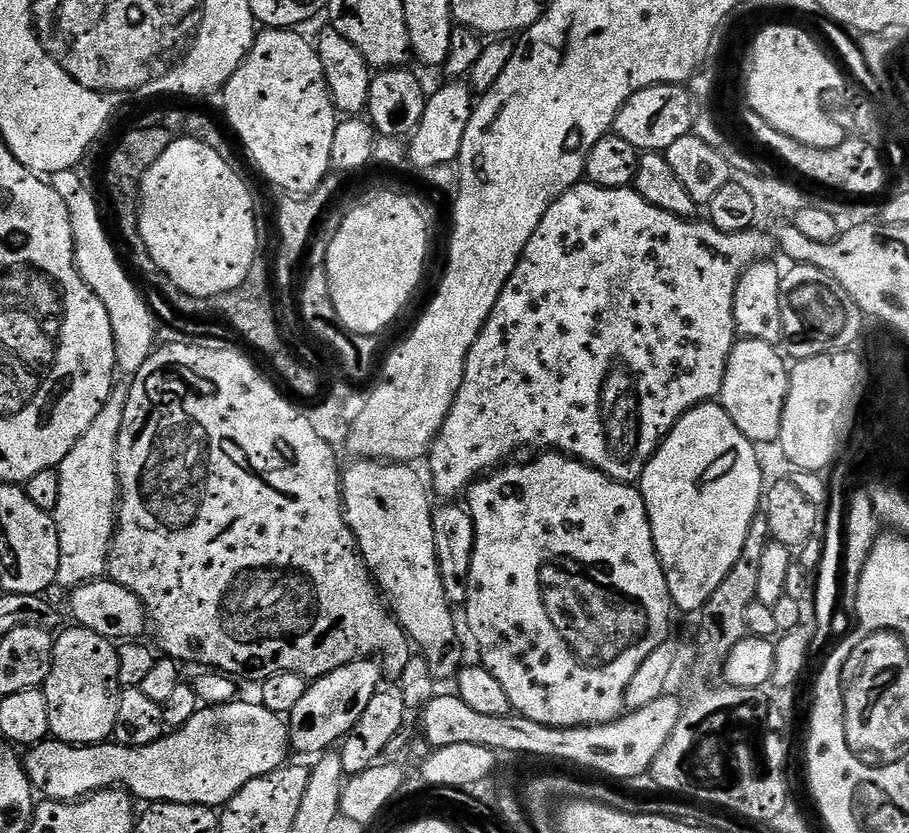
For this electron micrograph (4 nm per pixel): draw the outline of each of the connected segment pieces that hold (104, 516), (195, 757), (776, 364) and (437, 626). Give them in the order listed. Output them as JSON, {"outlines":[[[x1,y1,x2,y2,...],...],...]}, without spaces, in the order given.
{"outlines":[[[88,442,76,444,60,463,60,497,54,511,60,565,57,581,68,590,90,580,101,579,108,566,108,550,116,530,118,493,120,482,116,479,114,452,111,447,92,449]],[[237,698,229,704,201,706,194,718,186,722,186,726,169,731,158,742,150,742,150,746,131,748,115,742,67,744,49,738,41,744,31,745,27,752,28,756,23,757,23,762,32,780,32,787,39,791,41,788,49,800,75,802,93,796,103,788,119,786,137,801,223,806,230,798,234,798,234,794,238,794,238,790,242,790,242,786,246,786,246,782,262,774,279,772,285,767,284,759,290,756,290,733,281,713,271,712,259,702,251,704,248,700]],[[737,339,726,362,718,402,730,414,730,422,757,446,775,445,782,430,782,410,786,406,789,365,780,357,781,349,765,340]],[[361,459,352,463,356,464,349,468,347,465,342,472,344,517,356,536,364,565,386,597,409,641,421,648,417,649,427,660,432,673,437,678,455,677,462,667,460,636,452,617,453,605,446,598,446,590,442,590,434,550,434,504,428,501,429,489,412,469,415,467,407,463]]]}

